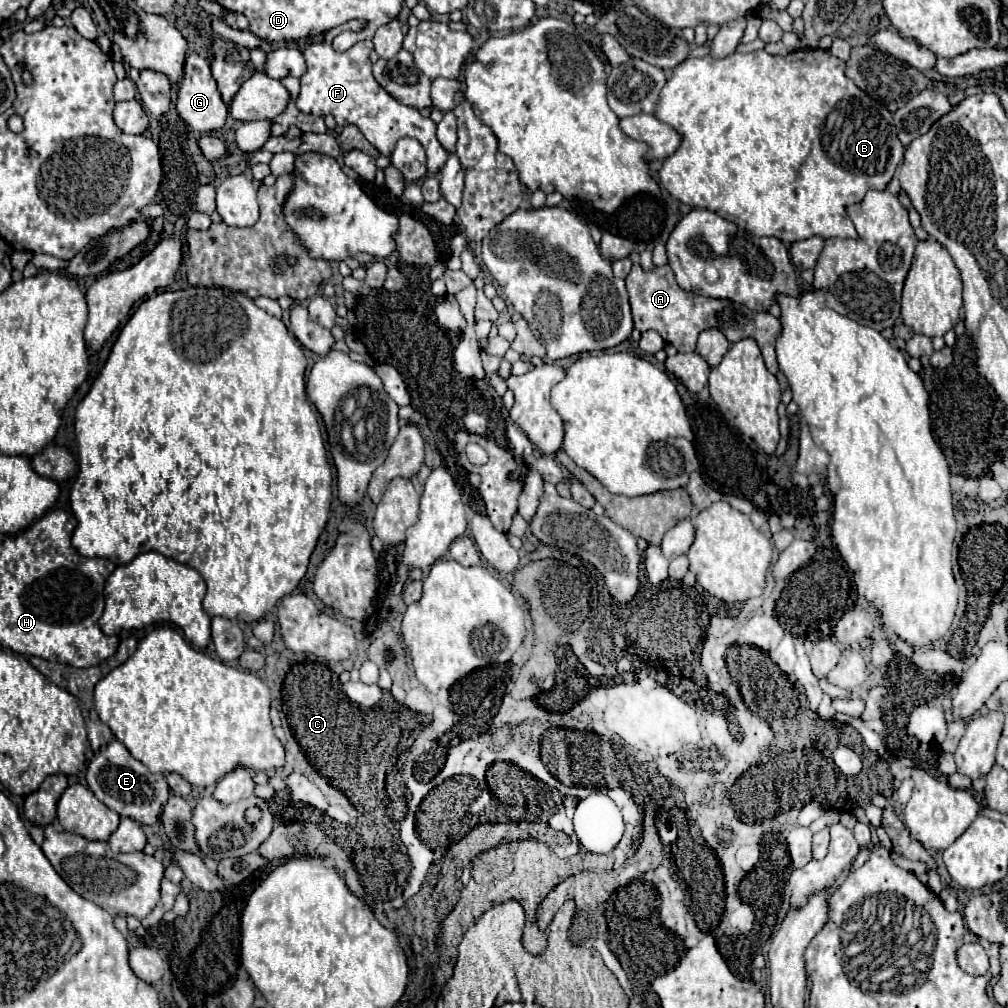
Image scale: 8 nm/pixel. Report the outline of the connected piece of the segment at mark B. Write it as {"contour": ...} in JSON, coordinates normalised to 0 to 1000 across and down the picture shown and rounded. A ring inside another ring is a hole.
{"contour":[[[754,49],[754,51],[746,51],[746,53],[726,53],[716,59],[706,59],[706,57],[681,59],[679,63],[675,63],[669,68],[667,76],[659,84],[659,88],[655,92],[655,102],[653,102],[653,108],[649,114],[655,120],[671,126],[671,130],[675,130],[679,136],[673,150],[669,154],[665,154],[663,158],[659,158],[659,164],[655,168],[655,180],[667,195],[671,195],[673,199],[677,199],[681,203],[708,209],[714,215],[718,215],[720,219],[726,219],[732,225],[738,225],[740,229],[744,229],[748,233],[770,235],[778,241],[788,241],[794,237],[802,237],[806,233],[813,233],[817,237],[821,237],[821,235],[849,237],[851,231],[849,231],[847,221],[841,215],[839,207],[847,201],[853,201],[861,188],[871,188],[871,189],[879,188],[899,150],[899,146],[893,142],[893,138],[889,134],[889,126],[885,122],[885,112],[877,104],[873,104],[871,100],[861,96],[855,88],[851,88],[845,82],[845,78],[841,78],[837,74],[837,61],[833,61],[831,57],[823,55],[817,49],[792,49],[782,55],[764,55],[758,49]]]}

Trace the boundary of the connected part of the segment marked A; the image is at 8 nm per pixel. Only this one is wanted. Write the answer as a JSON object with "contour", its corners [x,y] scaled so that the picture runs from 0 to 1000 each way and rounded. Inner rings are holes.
{"contour":[[[629,263],[625,273],[621,275],[621,287],[625,293],[629,324],[633,328],[645,328],[645,326],[653,328],[657,332],[657,336],[661,340],[669,342],[675,350],[690,348],[690,336],[700,326],[716,328],[724,340],[744,334],[752,342],[758,342],[758,344],[754,344],[754,348],[756,348],[762,368],[772,370],[768,340],[774,330],[774,318],[766,311],[752,313],[750,309],[746,309],[734,301],[722,299],[722,297],[706,297],[706,295],[679,289],[669,279],[669,271],[667,271],[665,263],[651,265],[649,269],[639,269],[635,263]]]}

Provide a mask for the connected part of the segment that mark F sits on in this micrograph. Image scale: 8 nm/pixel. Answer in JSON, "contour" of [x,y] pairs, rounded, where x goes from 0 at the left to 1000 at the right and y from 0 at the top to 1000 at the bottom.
{"contour":[[[323,41],[315,45],[306,45],[302,49],[306,70],[298,78],[300,90],[294,98],[294,106],[300,112],[308,114],[333,114],[333,122],[339,126],[345,122],[353,124],[361,132],[361,136],[383,156],[389,154],[395,138],[415,138],[423,148],[425,170],[435,172],[444,158],[444,150],[433,138],[433,122],[427,116],[419,116],[415,108],[399,104],[373,82],[369,74],[367,51],[369,41],[357,41],[341,53],[333,53]]]}

